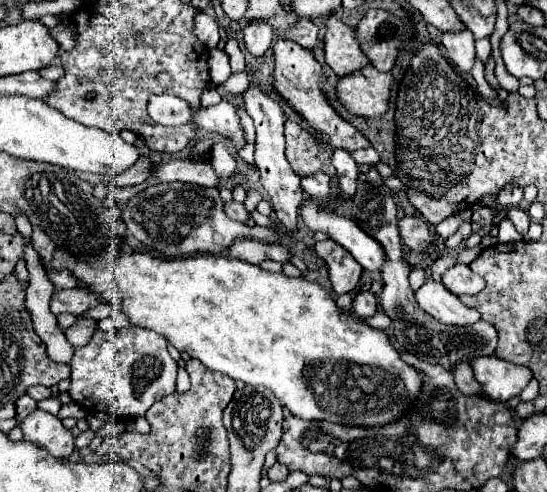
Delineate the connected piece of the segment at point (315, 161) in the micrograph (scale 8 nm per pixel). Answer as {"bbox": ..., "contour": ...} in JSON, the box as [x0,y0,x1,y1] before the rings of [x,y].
{"bbox":[284,120,336,176],"contour":[[[287,120],[284,124],[286,139],[285,154],[288,162],[292,164],[292,170],[298,174],[314,174],[314,172],[326,172],[328,176],[334,176],[336,170],[330,166],[330,154],[332,150],[320,150],[316,146],[316,134],[310,134],[308,130],[300,128],[298,122]]]}

